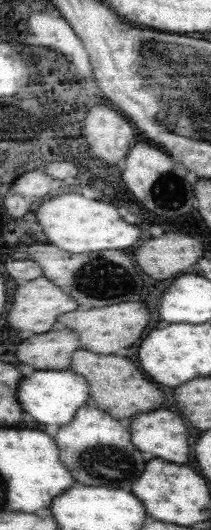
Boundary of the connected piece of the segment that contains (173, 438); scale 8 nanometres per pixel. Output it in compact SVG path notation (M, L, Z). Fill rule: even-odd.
M149 411L147 415L131 419L131 427L135 427L135 443L139 443L139 451L171 459L171 463L189 461L189 431L185 419L175 411Z

